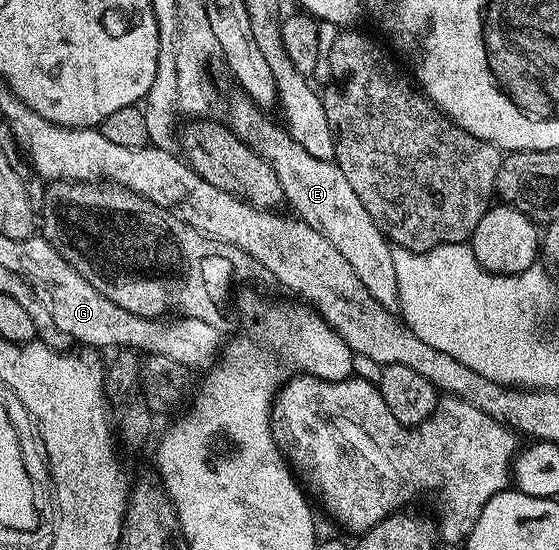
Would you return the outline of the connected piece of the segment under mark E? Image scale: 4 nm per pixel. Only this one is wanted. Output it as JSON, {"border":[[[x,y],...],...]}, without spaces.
{"border":[[[240,97],[229,103],[229,119],[227,126],[234,131],[244,143],[249,144],[275,169],[275,177],[279,177],[279,185],[285,194],[285,203],[293,206],[292,214],[301,219],[311,229],[323,233],[343,257],[347,257],[351,269],[359,276],[359,281],[367,285],[371,297],[379,301],[388,311],[396,312],[399,307],[397,282],[395,281],[395,261],[393,247],[385,234],[375,225],[371,213],[359,201],[355,189],[351,189],[351,181],[339,169],[333,159],[311,157],[303,145],[299,145],[289,136],[284,126],[272,123],[266,112],[258,107],[252,99]]]}

